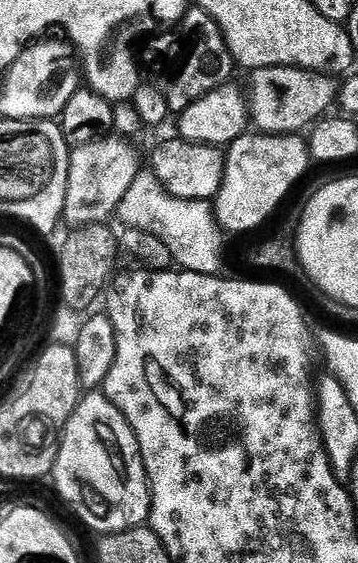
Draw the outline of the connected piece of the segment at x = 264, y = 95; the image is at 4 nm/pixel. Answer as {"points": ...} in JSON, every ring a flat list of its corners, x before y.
{"points":[[269,66,249,71,248,77,250,79,244,85,248,118,253,129,264,134,298,134,302,129,305,131,313,127,329,111,326,109,335,105,340,89,339,83,331,75,319,74,316,70,302,70,299,66]]}

